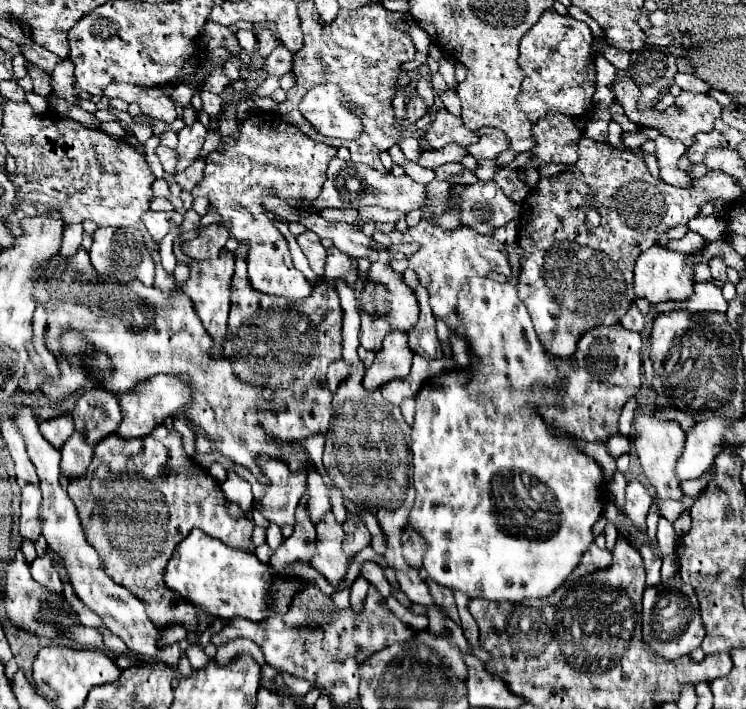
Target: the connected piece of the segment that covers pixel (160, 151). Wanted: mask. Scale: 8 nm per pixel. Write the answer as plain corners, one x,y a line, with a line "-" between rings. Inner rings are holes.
158,146
156,148
156,156
160,158
160,162
162,162
162,166
164,166
164,172
168,172
168,174
174,174
176,170
176,154
174,154
176,150
172,150
172,148
166,148
166,146

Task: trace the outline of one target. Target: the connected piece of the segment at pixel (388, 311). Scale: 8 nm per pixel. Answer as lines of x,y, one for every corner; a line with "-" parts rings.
380,258
378,262
374,262
370,272
356,280
354,292
356,292
356,304
360,310
360,318
362,318
360,344
366,350
378,352
382,348
382,340
388,332
392,332
392,330
408,332
412,328
412,324
416,324
416,320
418,320
420,306
418,306
416,294
404,284
402,274
394,272
394,268
390,266
390,258

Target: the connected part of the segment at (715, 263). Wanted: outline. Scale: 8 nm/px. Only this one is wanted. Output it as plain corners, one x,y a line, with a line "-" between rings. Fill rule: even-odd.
714,256
712,260
710,260
710,270
712,270
712,278
714,278
714,282
718,284
718,286
722,286
724,282
726,282
726,264
724,264
724,260
720,258
720,256

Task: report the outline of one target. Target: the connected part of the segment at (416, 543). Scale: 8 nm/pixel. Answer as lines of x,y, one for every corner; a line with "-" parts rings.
404,530
402,544
404,544
406,564
420,570
422,568
422,556
424,556
424,542
420,542
420,536
412,534
412,530

